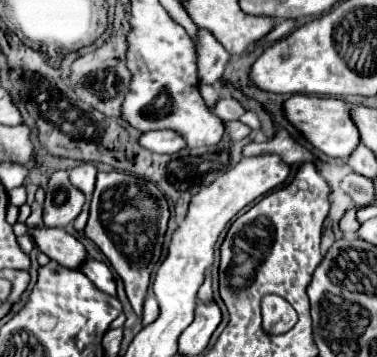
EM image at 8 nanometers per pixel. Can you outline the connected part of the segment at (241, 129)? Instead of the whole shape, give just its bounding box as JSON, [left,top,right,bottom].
[227,121,251,141]

